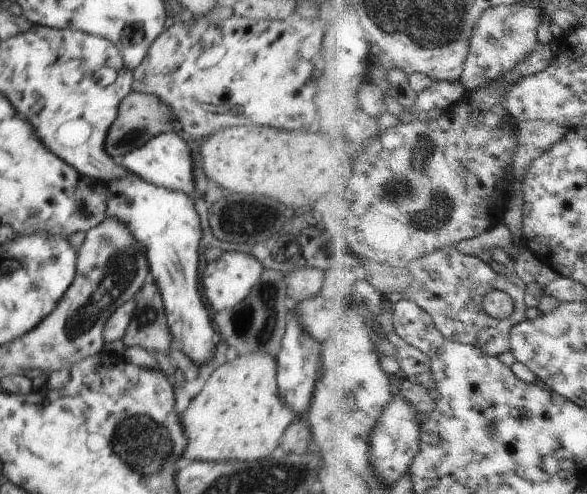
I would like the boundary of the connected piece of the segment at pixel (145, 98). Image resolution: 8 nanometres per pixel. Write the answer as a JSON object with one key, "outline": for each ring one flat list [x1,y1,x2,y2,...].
{"outline":[[132,90,120,101,117,117,109,128,105,140,105,149,112,158,121,161,130,151,142,147,162,131,172,130,174,124,173,112,168,103,155,94]]}

